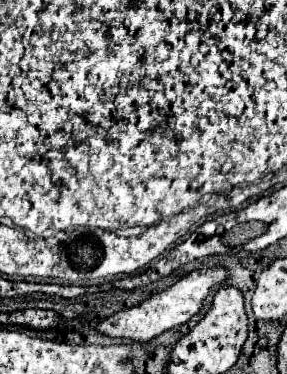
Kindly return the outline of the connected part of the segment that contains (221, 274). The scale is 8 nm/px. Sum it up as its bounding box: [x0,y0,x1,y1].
[95,269,227,343]

